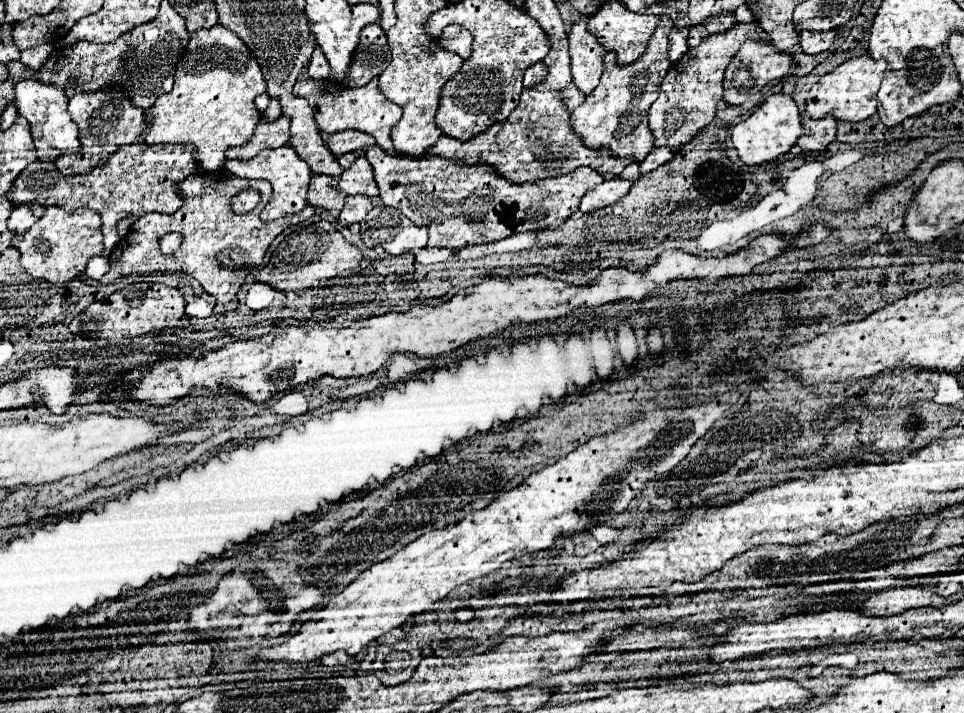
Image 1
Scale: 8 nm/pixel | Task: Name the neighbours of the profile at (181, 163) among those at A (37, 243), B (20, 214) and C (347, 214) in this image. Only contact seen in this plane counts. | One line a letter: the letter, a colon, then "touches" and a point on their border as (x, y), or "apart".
A: touches (79, 209)
B: touches (23, 205)
C: apart

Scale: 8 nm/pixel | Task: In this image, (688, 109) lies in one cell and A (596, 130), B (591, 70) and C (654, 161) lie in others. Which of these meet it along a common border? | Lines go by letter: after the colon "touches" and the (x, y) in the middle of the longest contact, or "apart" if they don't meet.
A: touches (652, 103)
B: apart
C: touches (666, 147)

